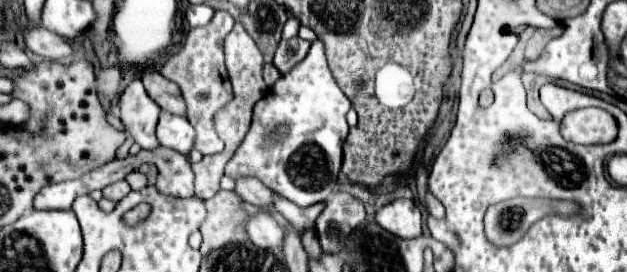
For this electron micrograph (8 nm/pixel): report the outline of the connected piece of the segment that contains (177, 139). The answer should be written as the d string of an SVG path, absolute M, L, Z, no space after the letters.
M163 111L157 123L157 139L163 147L175 149L179 153L189 153L193 147L195 129L183 115Z

